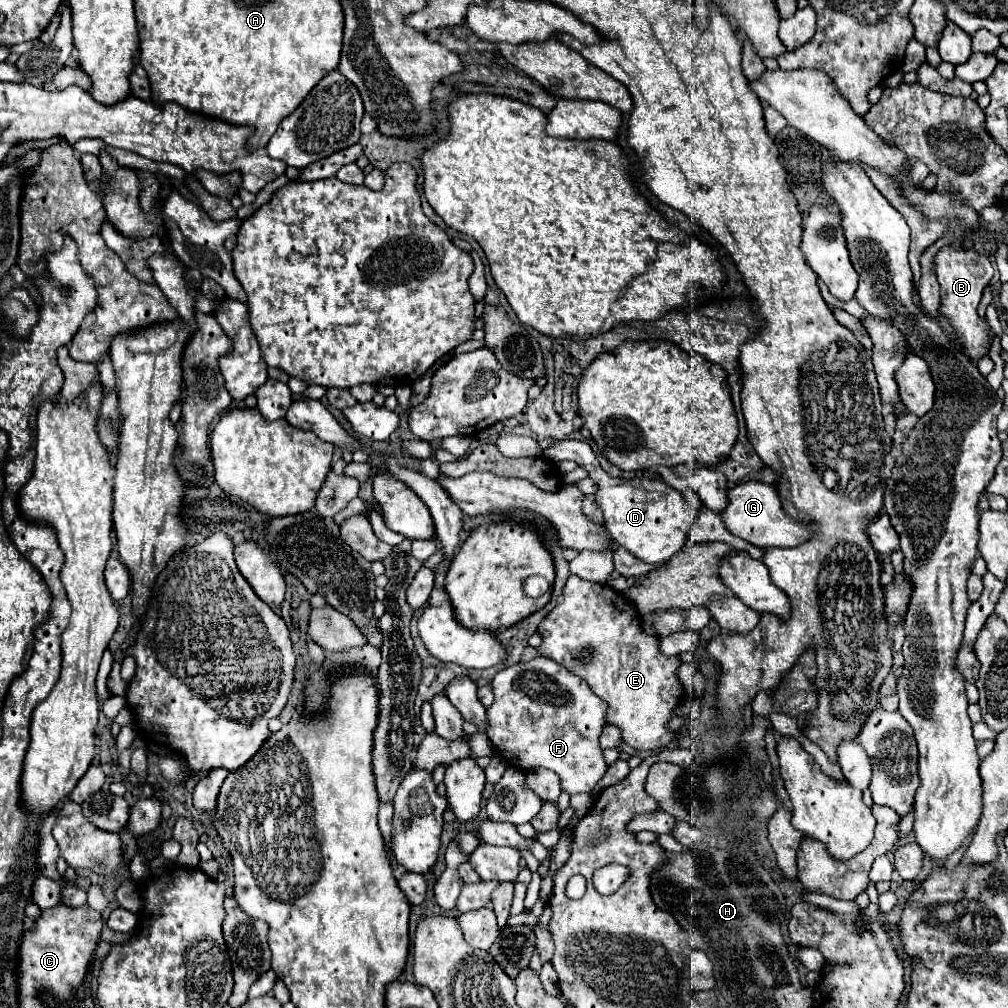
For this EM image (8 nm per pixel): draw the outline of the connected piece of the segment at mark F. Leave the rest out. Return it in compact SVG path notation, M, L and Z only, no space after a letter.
M536 657L528 663L516 663L498 671L492 679L492 687L496 699L494 705L486 709L486 735L490 737L494 749L502 755L502 759L522 771L528 771L532 767L546 767L556 771L562 779L562 789L570 795L590 793L608 769L602 747L598 743L602 727L606 725L606 701L598 699L584 679L578 679L574 673L566 671L562 665L546 657Z

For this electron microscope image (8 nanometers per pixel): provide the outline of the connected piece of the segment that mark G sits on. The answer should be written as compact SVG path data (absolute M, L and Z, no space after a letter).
M746 481L728 491L728 507L722 511L722 521L726 527L756 547L794 547L808 541L814 535L814 525L792 519L780 503L780 493L774 485L760 481Z

